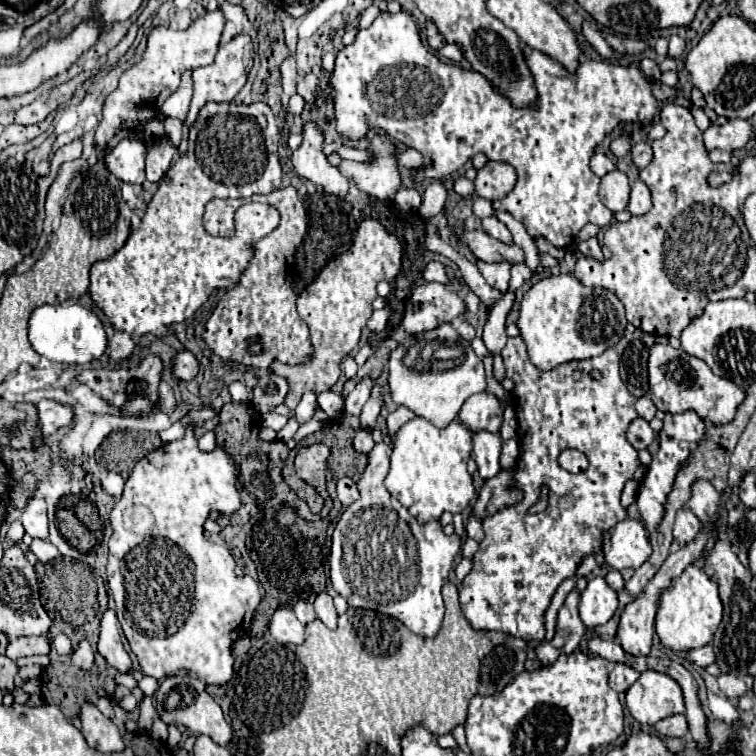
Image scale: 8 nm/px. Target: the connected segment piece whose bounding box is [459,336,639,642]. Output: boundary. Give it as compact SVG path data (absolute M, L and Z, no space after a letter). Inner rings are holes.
M517 336L507 340L501 356L507 368L505 376L515 382L513 404L519 422L517 436L521 444L521 454L513 470L513 482L517 488L521 488L525 498L521 504L499 510L497 514L483 520L485 540L479 544L479 550L473 556L471 572L461 582L459 600L463 614L475 630L501 630L523 640L541 642L545 640L545 610L557 586L565 578L575 574L585 556L595 556L601 552L603 534L609 530L609 526L615 526L615 522L627 518L627 512L619 504L619 498L627 478L631 478L633 472L639 468L637 450L625 438L627 426L631 424L631 420L637 418L637 398L625 388L623 380L619 378L619 356L615 348L607 348L601 356L593 356L587 360L565 362L553 370L539 370L527 358L523 338ZM593 368L603 374L599 380L589 376ZM565 448L577 448L587 456L587 472L571 474L559 466L557 458ZM543 486L549 488L547 510L541 514L527 514L527 504L537 502Z

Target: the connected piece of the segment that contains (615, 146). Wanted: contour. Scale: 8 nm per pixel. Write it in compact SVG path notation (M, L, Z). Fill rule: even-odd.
M621 136L621 138L613 140L609 148L611 148L611 152L613 152L615 156L625 156L625 154L629 152L629 148L631 148L631 142L629 142L627 136Z

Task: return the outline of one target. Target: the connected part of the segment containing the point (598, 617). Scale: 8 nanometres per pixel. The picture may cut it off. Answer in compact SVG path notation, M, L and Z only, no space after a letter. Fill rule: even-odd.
M591 578L579 598L579 616L587 628L595 628L615 614L617 604L617 592L607 586L605 578Z

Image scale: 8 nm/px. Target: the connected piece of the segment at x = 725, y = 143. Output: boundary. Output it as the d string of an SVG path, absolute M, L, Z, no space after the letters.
M729 120L723 126L711 124L705 132L703 132L703 146L707 152L719 148L719 150L739 150L743 148L751 138L753 138L753 128L747 120Z

